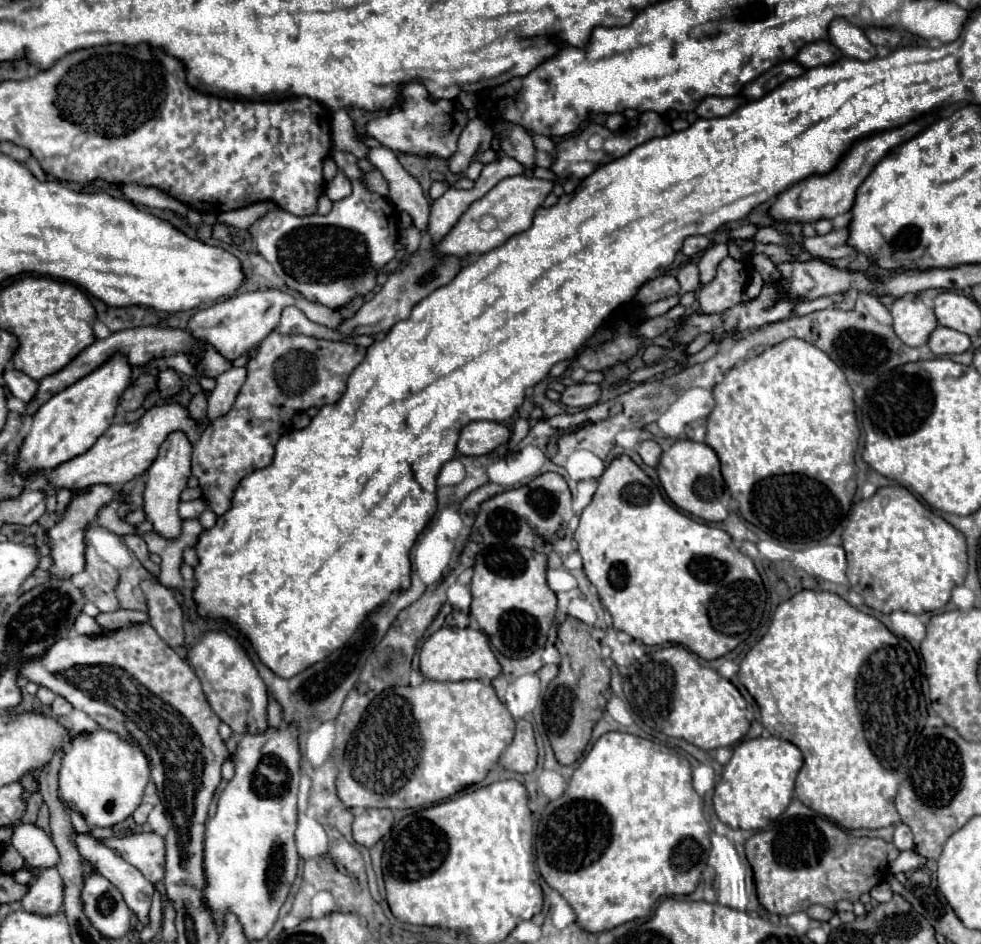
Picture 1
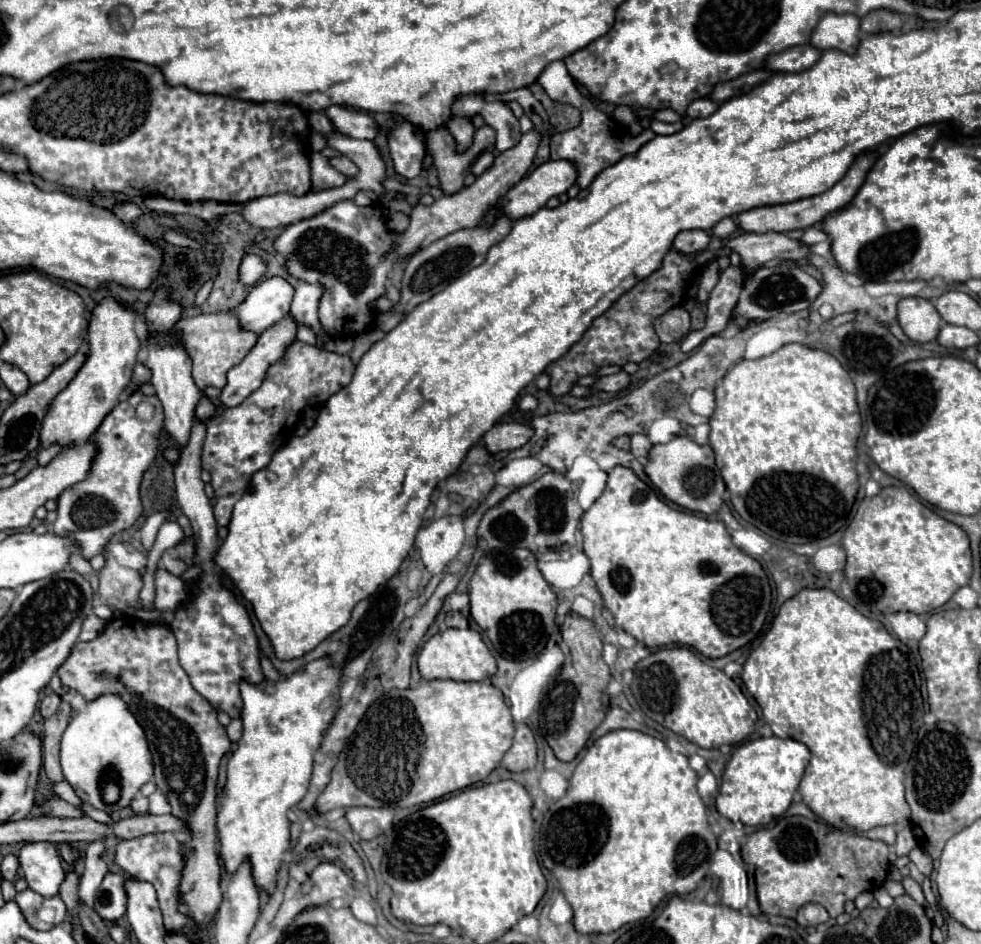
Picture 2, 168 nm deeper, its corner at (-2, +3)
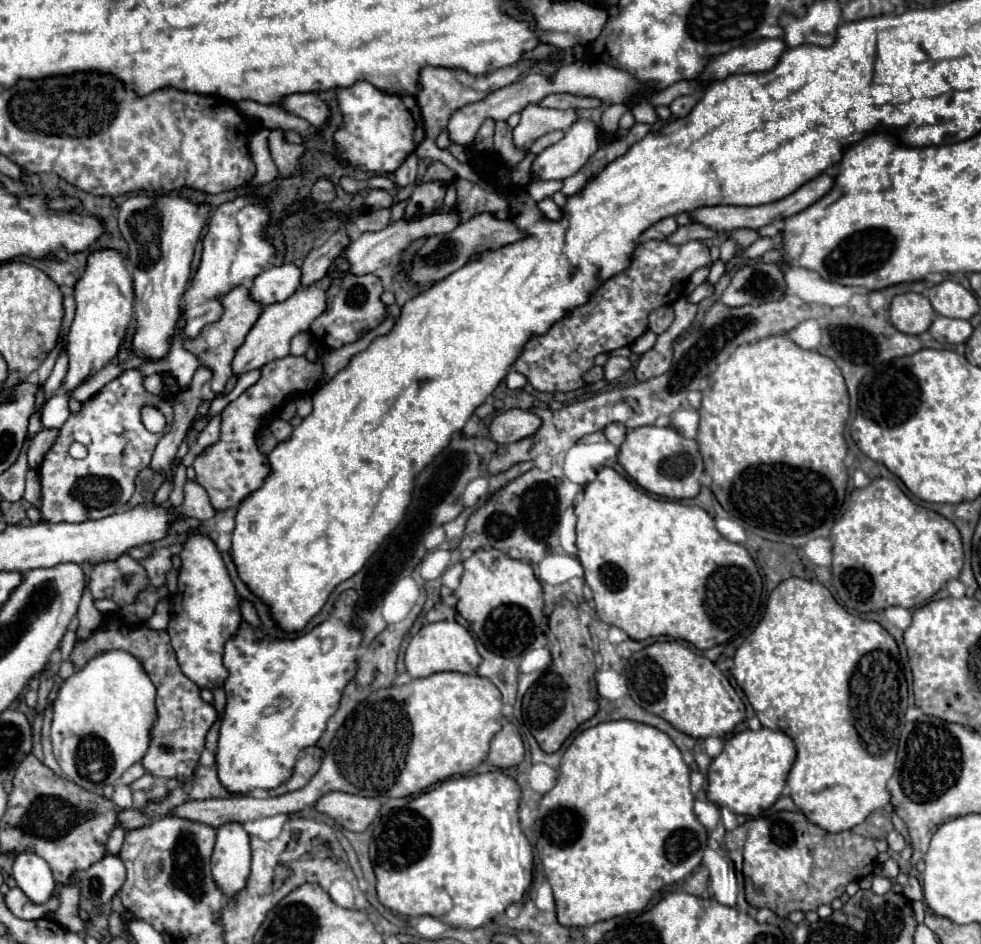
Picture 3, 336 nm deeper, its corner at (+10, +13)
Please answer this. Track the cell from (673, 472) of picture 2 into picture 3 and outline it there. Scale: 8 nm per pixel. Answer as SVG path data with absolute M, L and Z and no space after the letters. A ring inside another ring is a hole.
M645 425L627 431L617 461L627 475L649 493L669 499L693 499L701 489L699 477L703 473L703 459L697 441L685 439L671 427Z

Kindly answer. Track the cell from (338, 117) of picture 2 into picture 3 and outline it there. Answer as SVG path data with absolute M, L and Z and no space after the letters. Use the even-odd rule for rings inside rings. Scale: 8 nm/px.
M293 93L291 97L283 97L283 101L279 101L279 107L295 117L307 119L315 127L321 127L329 115L327 105L315 93Z

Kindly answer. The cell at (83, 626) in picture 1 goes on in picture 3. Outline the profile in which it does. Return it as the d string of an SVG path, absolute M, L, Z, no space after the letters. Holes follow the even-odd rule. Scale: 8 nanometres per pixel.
M67 631L65 637L63 637L63 641L61 641L61 647L59 647L59 657L61 657L63 661L71 655L73 645L75 645L75 631Z

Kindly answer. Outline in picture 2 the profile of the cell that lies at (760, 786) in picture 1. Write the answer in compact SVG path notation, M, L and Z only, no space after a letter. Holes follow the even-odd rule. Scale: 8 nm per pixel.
M775 735L737 745L721 779L717 811L733 823L739 821L751 827L769 825L789 809L809 759L811 753L803 743Z

